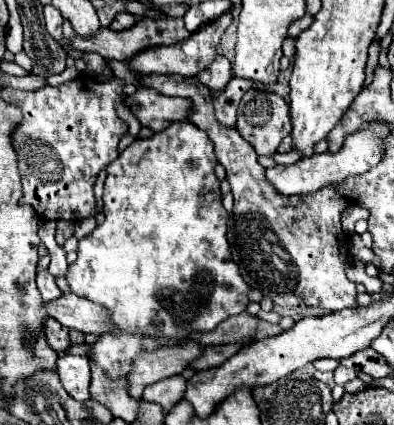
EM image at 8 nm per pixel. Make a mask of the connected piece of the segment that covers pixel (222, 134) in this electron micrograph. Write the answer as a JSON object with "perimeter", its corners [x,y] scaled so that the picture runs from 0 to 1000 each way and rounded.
{"perimeter":[[[373,176],[363,181],[363,200],[388,205],[414,224],[480,228],[490,238],[480,285],[525,308],[530,327],[546,336],[551,379],[571,393],[596,464],[596,487],[576,525],[576,567],[586,576],[586,605],[632,675],[657,680],[713,722],[759,713],[830,732],[906,722],[901,666],[876,647],[886,614],[876,562],[886,558],[865,539],[865,501],[881,492],[881,473],[840,440],[744,464],[708,459],[678,431],[673,398],[652,384],[642,346],[596,308],[596,299],[551,289],[536,214],[505,195],[500,181]]]}

